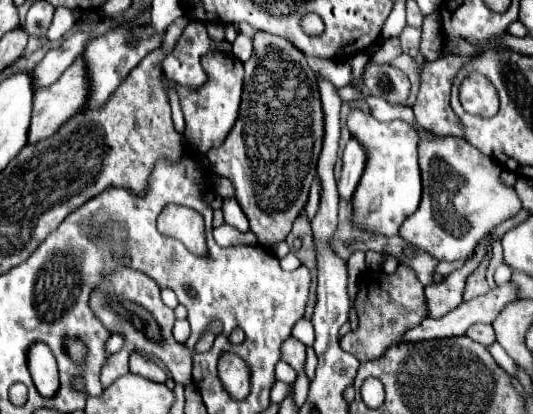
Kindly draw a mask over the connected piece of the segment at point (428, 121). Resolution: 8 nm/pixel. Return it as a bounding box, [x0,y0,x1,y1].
[413,54,465,136]

